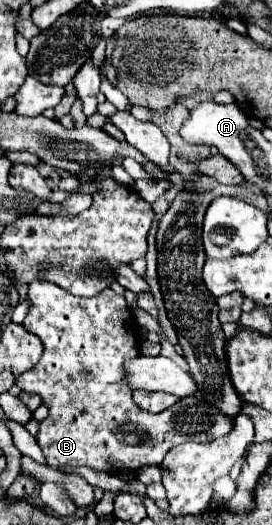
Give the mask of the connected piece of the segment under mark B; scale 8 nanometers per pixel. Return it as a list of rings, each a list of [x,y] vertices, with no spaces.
[[[31,282],[29,284],[29,314],[23,320],[25,330],[39,336],[43,342],[41,360],[17,378],[21,392],[31,392],[41,396],[43,404],[49,408],[49,416],[39,424],[37,444],[41,446],[47,464],[53,468],[79,468],[89,466],[93,470],[111,472],[135,472],[141,466],[159,466],[165,454],[183,442],[209,442],[231,432],[233,422],[223,416],[217,408],[197,400],[197,396],[187,396],[185,406],[175,406],[175,410],[163,410],[151,414],[145,410],[135,410],[129,386],[123,374],[123,362],[139,356],[137,326],[133,314],[127,308],[123,296],[117,296],[111,288],[93,298],[79,298],[51,282]]]

